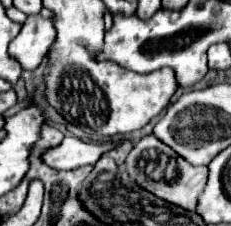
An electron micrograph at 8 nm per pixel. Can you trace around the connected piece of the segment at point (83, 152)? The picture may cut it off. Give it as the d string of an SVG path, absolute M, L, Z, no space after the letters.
M66 135L62 145L56 147L54 151L48 151L44 155L46 163L50 167L60 167L64 171L80 167L80 165L94 165L98 161L98 157L102 155L102 151L108 151L108 147L104 145L94 145L94 143L86 143L74 135Z

